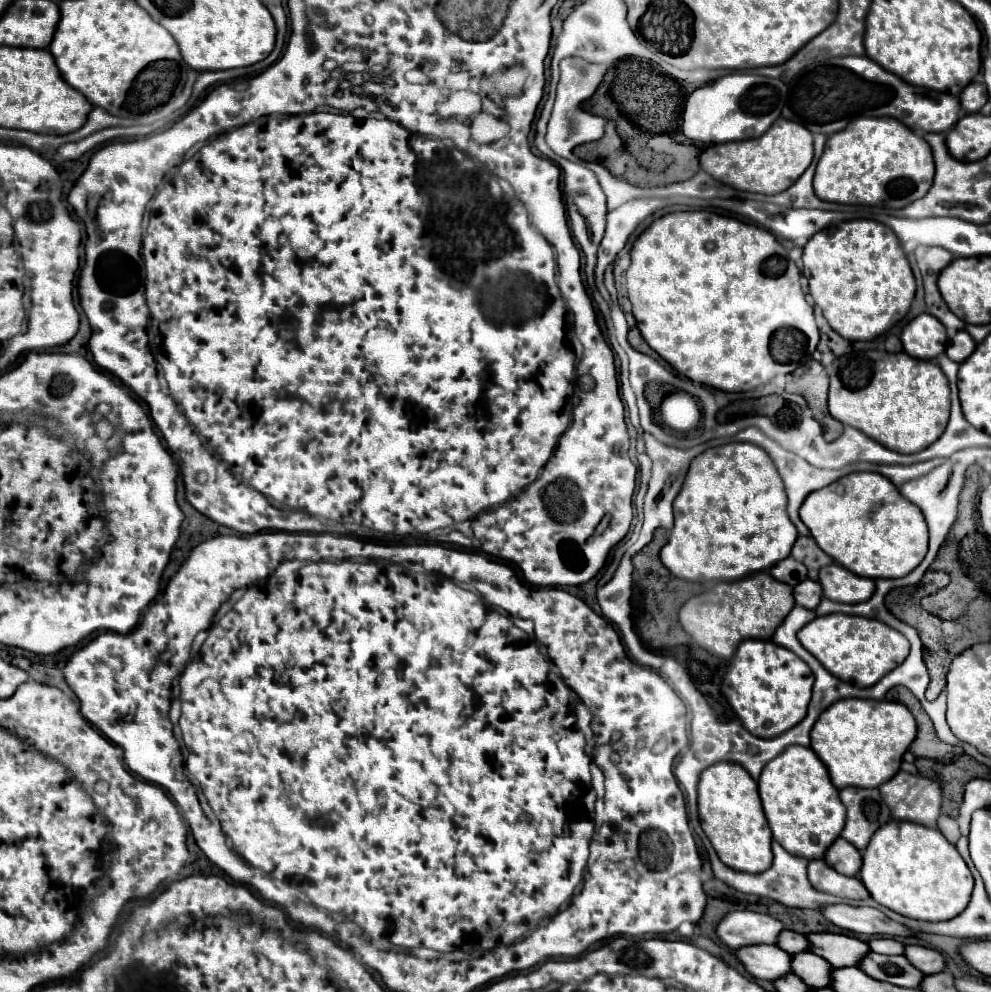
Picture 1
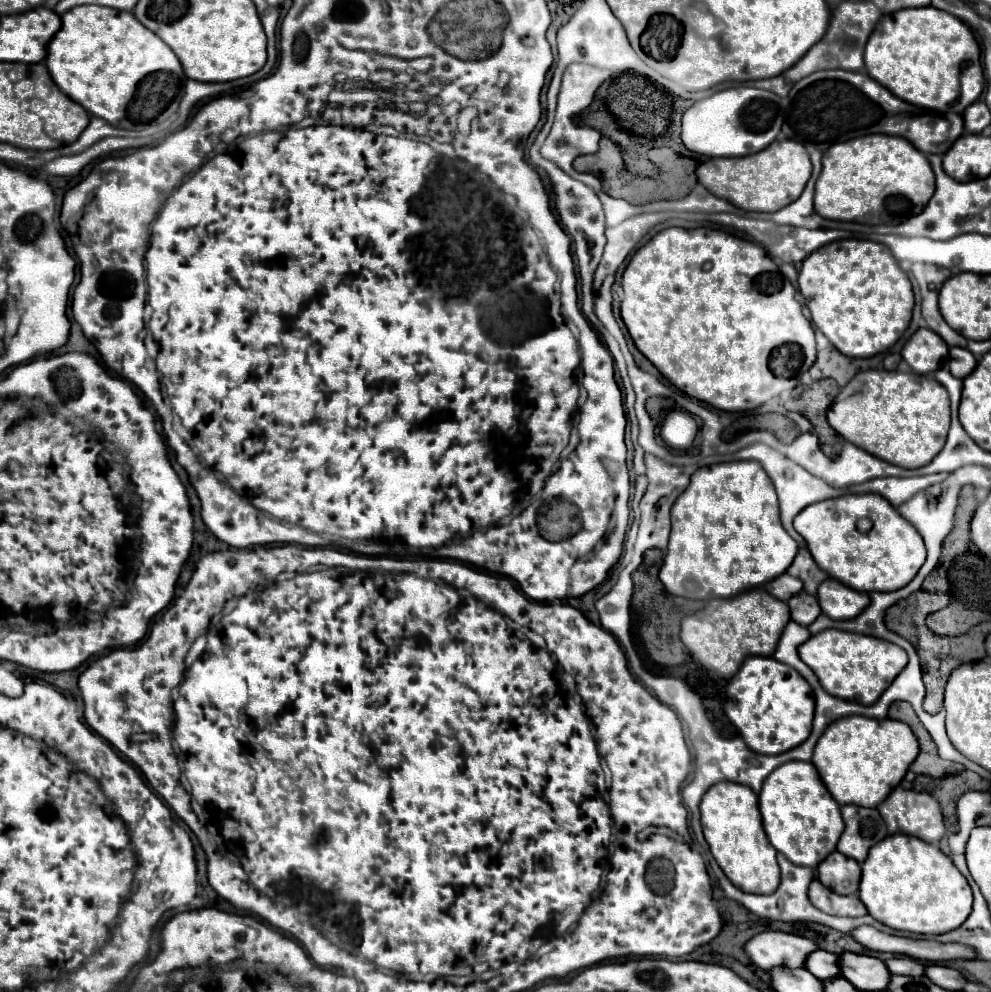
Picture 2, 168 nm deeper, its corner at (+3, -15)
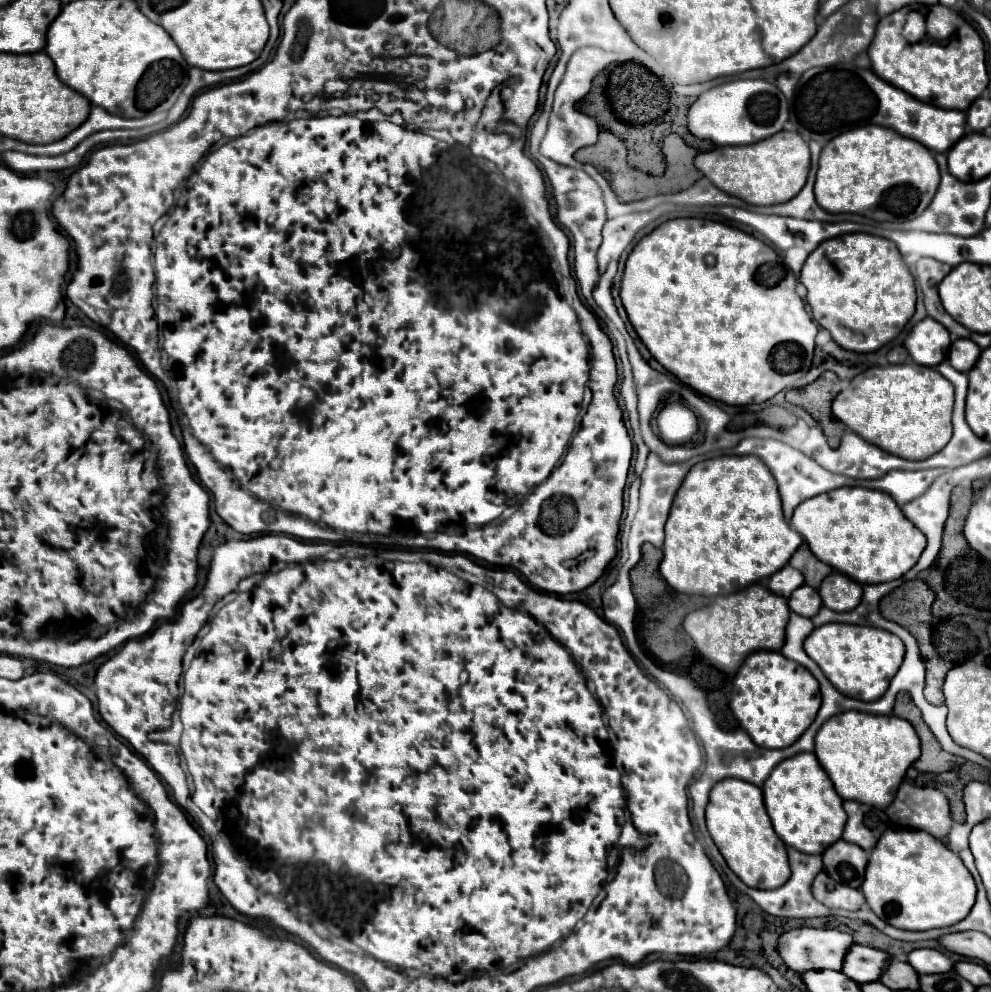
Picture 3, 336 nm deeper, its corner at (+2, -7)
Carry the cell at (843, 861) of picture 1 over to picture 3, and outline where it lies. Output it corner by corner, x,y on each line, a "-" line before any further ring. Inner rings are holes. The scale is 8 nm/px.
845,840
835,842
823,852
825,872
839,884
859,888
863,884
863,874
867,866
867,854
857,844

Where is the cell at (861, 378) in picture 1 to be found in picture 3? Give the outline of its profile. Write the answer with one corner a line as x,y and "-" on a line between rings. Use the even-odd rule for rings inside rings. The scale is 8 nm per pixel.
913,362
871,366
833,400
833,414
843,424
869,444
907,460
929,458
951,440
951,410
953,384
935,368

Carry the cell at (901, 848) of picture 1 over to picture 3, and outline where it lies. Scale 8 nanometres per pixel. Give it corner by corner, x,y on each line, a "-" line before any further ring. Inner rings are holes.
889,828
875,844
861,886
871,910
903,930
945,928
963,920
975,904
975,882
961,858
923,830

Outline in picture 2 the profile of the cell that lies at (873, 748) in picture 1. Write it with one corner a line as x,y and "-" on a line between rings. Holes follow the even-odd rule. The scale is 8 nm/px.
846,716
834,720
820,736
812,762
832,798
844,804
876,808
902,782
908,766
916,760
920,748
914,732
896,720
876,720
864,716

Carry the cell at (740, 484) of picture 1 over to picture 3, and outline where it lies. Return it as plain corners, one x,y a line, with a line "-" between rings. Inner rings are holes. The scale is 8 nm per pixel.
719,456
695,464
677,490
669,520
665,524
665,546
659,572
673,590
683,594
731,594
755,584
761,578
773,576
773,572
781,570
789,562
801,542
801,534
783,518
777,482
761,458

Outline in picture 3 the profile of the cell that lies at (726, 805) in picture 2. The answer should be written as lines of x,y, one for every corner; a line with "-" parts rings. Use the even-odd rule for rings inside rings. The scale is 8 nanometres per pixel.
725,778
713,786
707,804
707,828
727,866
751,888
779,888
789,880
789,862
785,844
775,834
763,804
763,792
751,782

